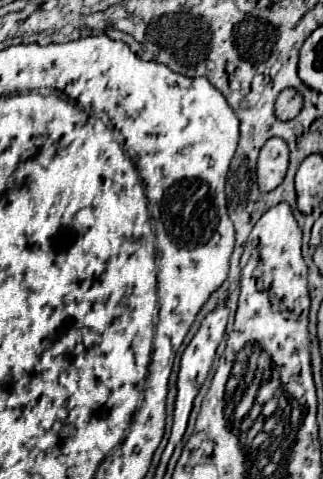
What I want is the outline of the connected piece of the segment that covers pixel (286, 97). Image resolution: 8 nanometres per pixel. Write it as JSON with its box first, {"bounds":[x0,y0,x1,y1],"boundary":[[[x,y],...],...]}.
{"bounds":[276,88,304,122],"boundary":[[[286,88],[276,98],[276,116],[282,122],[292,120],[292,118],[296,118],[300,114],[302,106],[304,106],[304,98],[294,88]]]}

